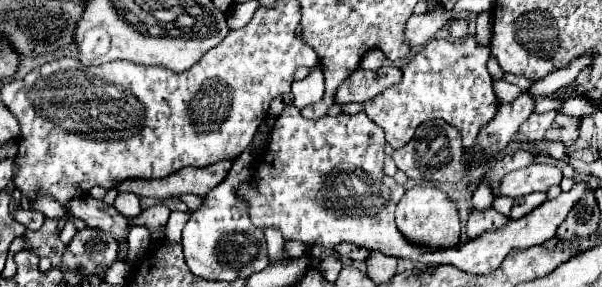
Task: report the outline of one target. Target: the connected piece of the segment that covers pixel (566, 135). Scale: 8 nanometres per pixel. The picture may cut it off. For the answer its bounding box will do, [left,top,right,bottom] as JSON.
[546,116,578,146]

